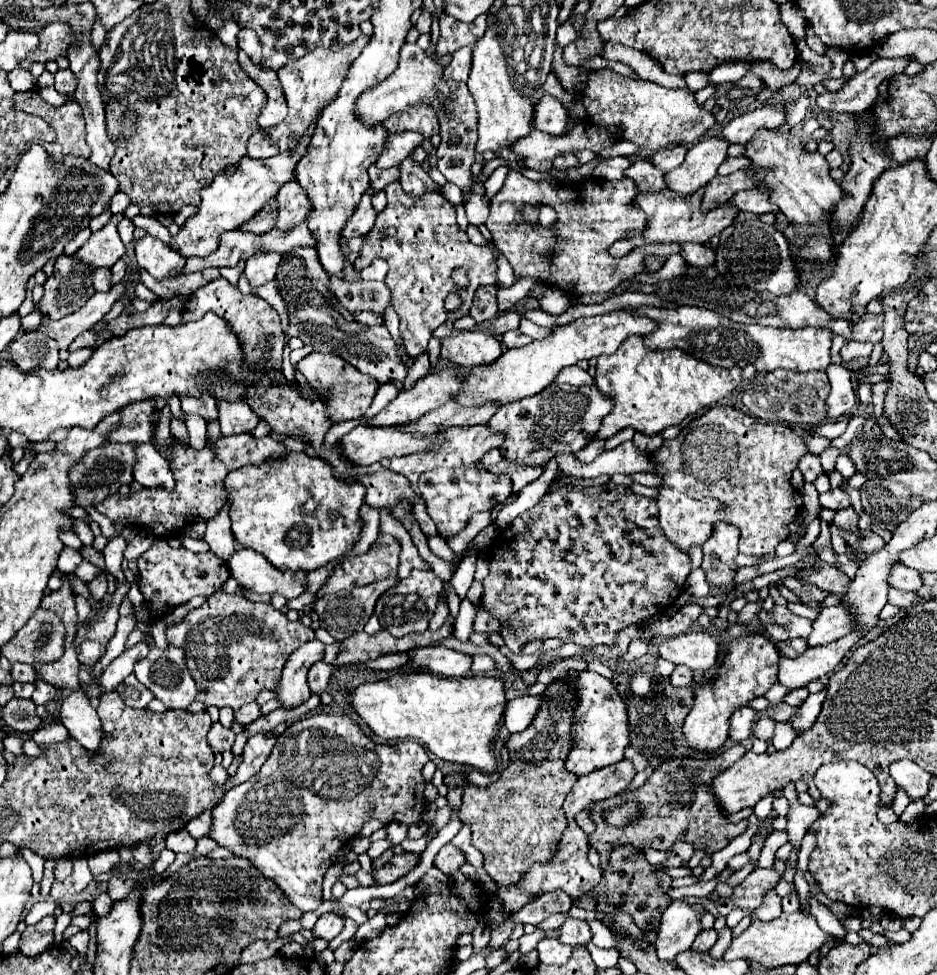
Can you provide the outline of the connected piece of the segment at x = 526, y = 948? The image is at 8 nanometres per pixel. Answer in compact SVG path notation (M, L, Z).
M534 930L532 934L522 936L522 938L520 938L520 948L518 948L520 956L528 954L530 950L534 950L534 948L536 948L536 944L538 944L542 938L544 938L544 932L542 932L542 930Z

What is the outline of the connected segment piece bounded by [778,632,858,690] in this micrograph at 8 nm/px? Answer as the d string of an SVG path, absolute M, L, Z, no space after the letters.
M850 632L848 636L842 636L840 640L808 648L798 658L780 658L778 662L778 682L786 686L788 690L798 690L808 686L814 680L820 680L836 670L836 666L844 660L844 656L856 646L858 634Z

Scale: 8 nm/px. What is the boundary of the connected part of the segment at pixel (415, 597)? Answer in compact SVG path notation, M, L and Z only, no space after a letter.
M412 570L406 580L400 580L396 588L390 588L376 604L376 614L380 618L382 628L386 628L392 636L402 638L410 632L424 632L428 630L430 616L438 604L438 594L442 590L442 582L432 570Z

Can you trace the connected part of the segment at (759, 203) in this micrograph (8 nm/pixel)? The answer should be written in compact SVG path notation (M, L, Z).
M762 188L738 192L728 204L734 204L738 212L752 212L752 214L776 214L778 212L778 208L768 200L768 192Z

